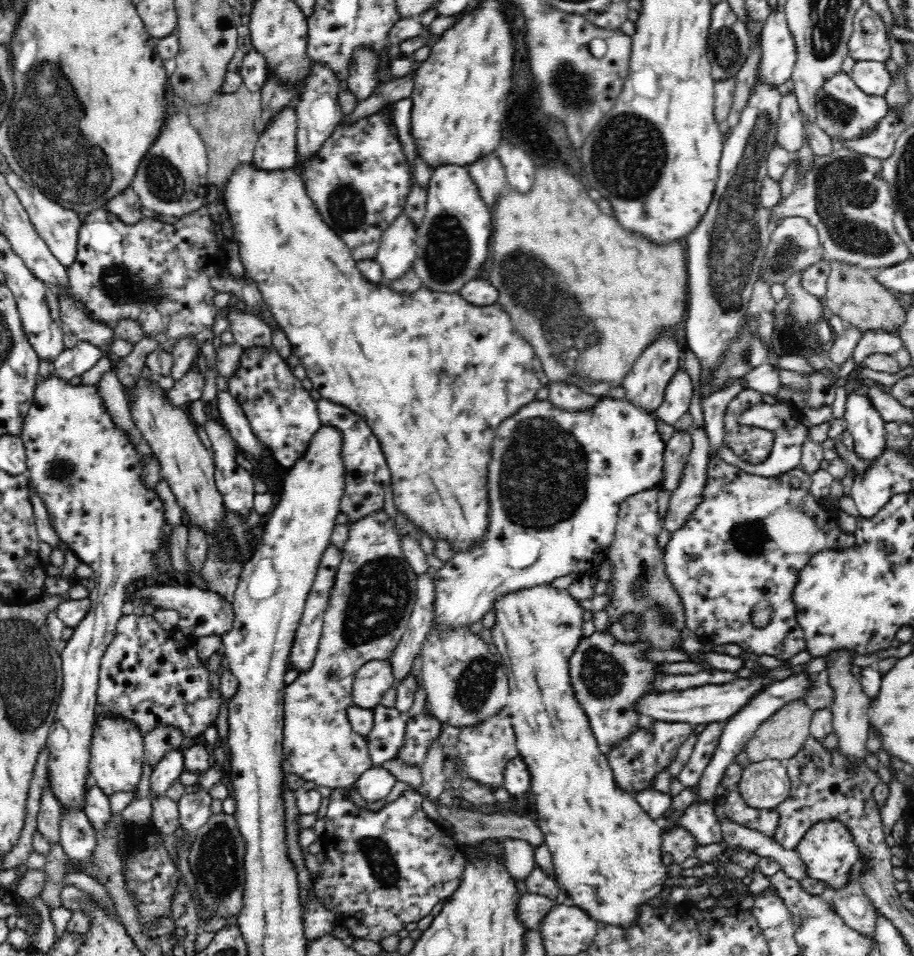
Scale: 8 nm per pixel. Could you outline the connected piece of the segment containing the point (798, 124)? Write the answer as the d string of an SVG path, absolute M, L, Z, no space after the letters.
M794 92L782 97L775 138L775 143L778 143L780 147L784 147L784 150L793 156L798 153L804 141L806 141L798 108L799 102Z

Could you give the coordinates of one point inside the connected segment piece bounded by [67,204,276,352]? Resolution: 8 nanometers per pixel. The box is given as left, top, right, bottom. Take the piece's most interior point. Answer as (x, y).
(164, 275)

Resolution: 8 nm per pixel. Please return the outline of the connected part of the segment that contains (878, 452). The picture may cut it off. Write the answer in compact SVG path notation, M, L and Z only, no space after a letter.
M850 392L845 403L847 430L853 436L853 448L862 460L877 461L887 447L885 420L872 406L870 399Z

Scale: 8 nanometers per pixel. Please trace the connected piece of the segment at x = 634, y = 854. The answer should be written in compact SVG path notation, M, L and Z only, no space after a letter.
M550 585L537 586L534 589L524 589L521 592L510 594L498 601L495 606L497 619L495 625L491 628L492 646L495 651L501 655L503 662L508 670L510 680L510 694L507 698L507 704L512 709L512 720L514 729L516 729L518 751L522 761L528 766L531 774L531 792L536 805L536 816L538 826L542 830L545 844L548 846L552 855L552 864L554 865L554 875L566 891L567 902L577 906L588 913L588 916L595 920L598 924L612 925L618 929L632 929L634 925L639 925L641 910L646 908L648 902L652 898L656 898L666 887L670 876L668 876L667 866L662 863L662 843L664 842L664 831L660 823L654 821L651 816L638 804L632 793L628 793L616 785L614 775L607 763L606 754L600 750L596 742L596 737L591 733L591 727L587 721L586 714L582 709L582 705L575 698L573 687L571 686L569 675L570 656L574 652L574 648L578 646L578 642L584 636L582 633L582 625L584 610L578 605L578 601L569 593L568 590L560 591Z

